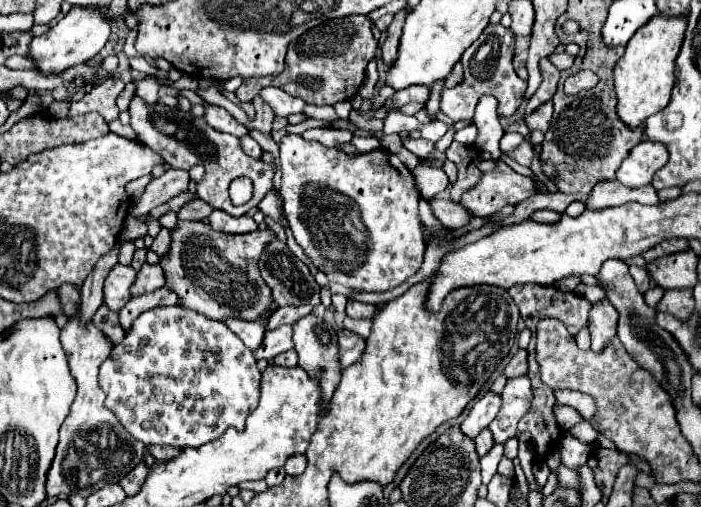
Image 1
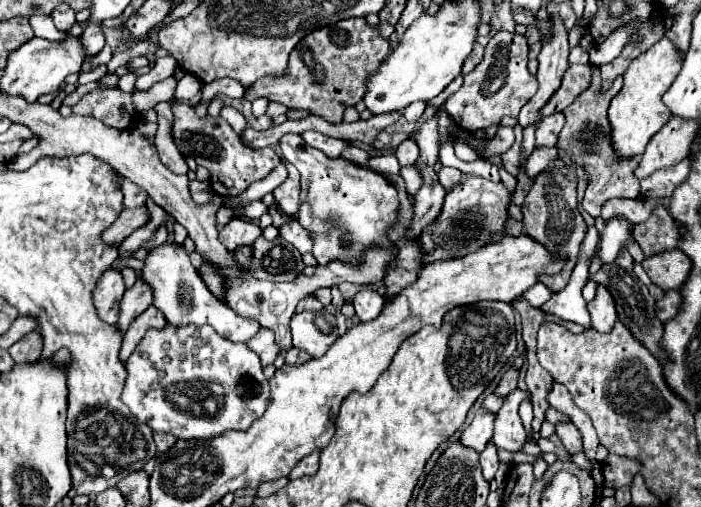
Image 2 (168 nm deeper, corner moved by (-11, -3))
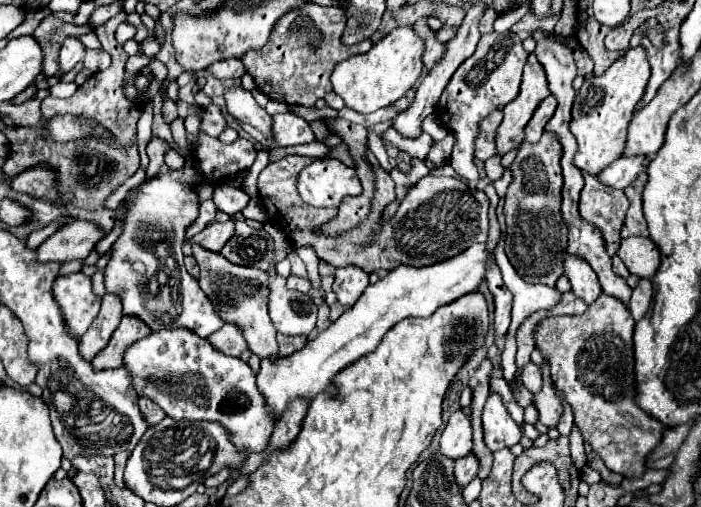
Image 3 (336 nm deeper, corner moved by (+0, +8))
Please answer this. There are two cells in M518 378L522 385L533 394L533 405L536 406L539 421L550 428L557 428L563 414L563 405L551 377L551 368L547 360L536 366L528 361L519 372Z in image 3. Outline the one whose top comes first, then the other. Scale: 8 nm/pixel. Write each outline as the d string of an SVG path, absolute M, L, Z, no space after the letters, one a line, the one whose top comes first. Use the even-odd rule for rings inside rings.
M547 360L541 365L540 373L542 375L541 389L533 395L533 405L536 406L539 421L550 428L557 428L560 417L563 414L563 405L560 396L556 390L551 377L551 368Z
M528 361L528 364L518 372L518 378L522 381L522 385L533 395L536 395L536 392L541 389L543 381L540 367L533 364L532 361Z

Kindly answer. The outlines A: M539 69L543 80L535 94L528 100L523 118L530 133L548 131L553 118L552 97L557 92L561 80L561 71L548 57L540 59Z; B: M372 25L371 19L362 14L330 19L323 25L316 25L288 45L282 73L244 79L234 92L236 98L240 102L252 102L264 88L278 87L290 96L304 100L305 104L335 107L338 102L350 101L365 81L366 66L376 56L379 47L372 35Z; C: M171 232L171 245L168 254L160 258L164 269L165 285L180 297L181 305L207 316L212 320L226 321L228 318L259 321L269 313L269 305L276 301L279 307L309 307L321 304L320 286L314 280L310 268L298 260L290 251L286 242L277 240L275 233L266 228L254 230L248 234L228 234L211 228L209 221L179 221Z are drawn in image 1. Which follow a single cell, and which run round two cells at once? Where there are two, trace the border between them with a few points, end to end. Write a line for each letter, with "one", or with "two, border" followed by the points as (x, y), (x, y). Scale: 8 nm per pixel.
A: two, border (550, 102), (543, 103), (524, 118)
B: one
C: two, border (276, 240), (273, 239), (263, 249), (257, 259), (259, 274), (269, 287), (273, 300)

